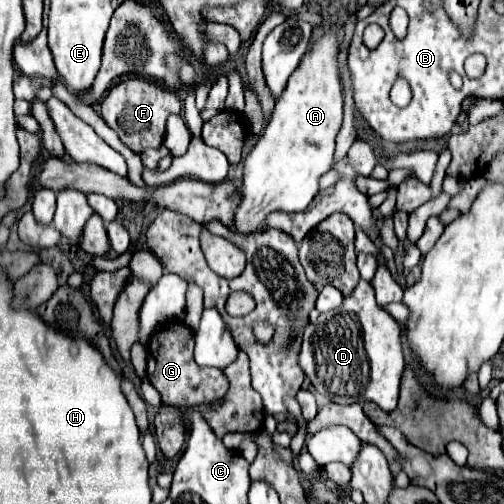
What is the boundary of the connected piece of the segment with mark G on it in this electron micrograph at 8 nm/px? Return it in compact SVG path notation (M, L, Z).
M183 322L167 324L167 328L159 330L151 336L146 346L147 377L151 384L159 390L163 404L177 406L177 408L195 408L205 402L221 400L229 388L223 370L217 368L201 368L194 360L194 332Z

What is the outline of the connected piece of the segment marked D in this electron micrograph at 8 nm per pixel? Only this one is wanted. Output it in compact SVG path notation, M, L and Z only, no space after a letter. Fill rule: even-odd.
M359 280L355 290L345 296L337 310L319 314L317 322L309 322L303 334L299 366L311 380L313 388L331 402L375 402L381 410L391 412L397 406L399 380L405 368L401 326L375 302L373 286Z

